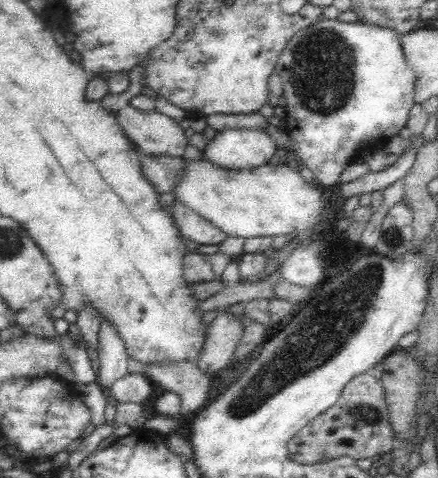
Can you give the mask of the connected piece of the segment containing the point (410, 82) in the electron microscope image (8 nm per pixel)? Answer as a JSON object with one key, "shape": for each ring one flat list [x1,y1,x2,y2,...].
{"shape":[[325,18,322,21,317,20,313,25,309,25,309,27,297,31,297,33,289,39,289,43,287,43,281,53,281,57,279,57,275,71,277,71,277,74,282,79,284,98,287,100,286,124,283,127,285,127,285,132,290,137,290,147,295,151,299,160,301,160,301,165,311,171,311,174,315,175,318,183,321,186,329,188,339,183,342,172,349,165,349,159,357,158,356,156,362,155,362,153,369,148,382,149,390,137,398,135,399,131,401,131,403,127,406,127,409,111,411,111,411,107,415,105,414,99,417,78,405,60,400,37,395,34,393,29,389,28,379,28,378,26,364,22,359,23,359,21,355,23,342,23,337,20,337,18]]}

